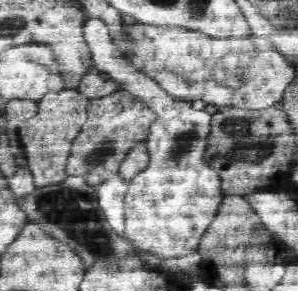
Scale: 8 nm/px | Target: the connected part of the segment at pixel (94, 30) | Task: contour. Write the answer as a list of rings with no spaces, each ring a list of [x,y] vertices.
[[[89,17],[84,25],[87,46],[94,61],[94,69],[113,78],[154,112],[157,119],[150,125],[146,141],[149,165],[133,179],[129,179],[124,199],[125,219],[123,237],[137,250],[173,259],[197,252],[200,239],[211,225],[224,193],[222,181],[213,167],[205,162],[207,138],[212,116],[205,110],[193,109],[192,103],[169,95],[153,78],[140,73],[120,54],[106,23]]]

